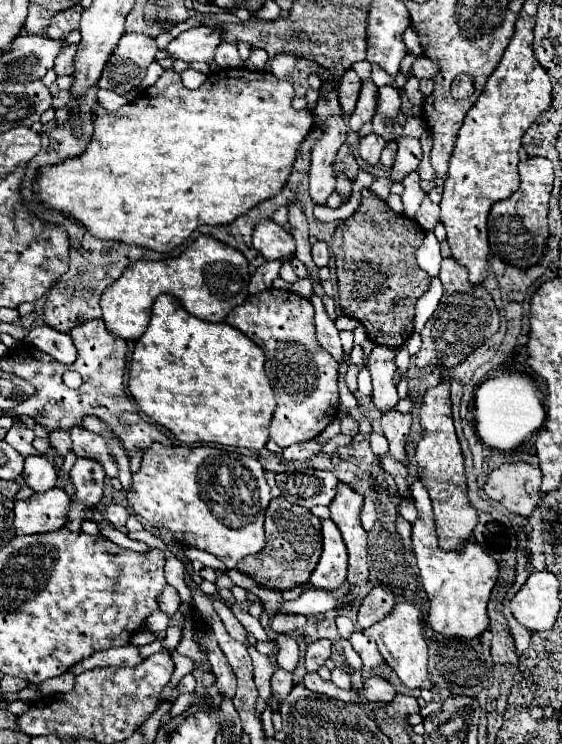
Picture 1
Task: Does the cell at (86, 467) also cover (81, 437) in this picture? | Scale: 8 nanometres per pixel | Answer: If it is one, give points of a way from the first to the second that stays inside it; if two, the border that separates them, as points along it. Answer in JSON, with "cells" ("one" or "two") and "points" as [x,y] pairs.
{"cells":"two","points":[[78,457],[98,459],[103,464],[108,480]]}

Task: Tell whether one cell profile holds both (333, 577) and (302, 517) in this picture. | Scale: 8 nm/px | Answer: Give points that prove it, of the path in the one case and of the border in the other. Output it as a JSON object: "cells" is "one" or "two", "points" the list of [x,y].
{"cells":"two","points":[[309,583],[310,576],[316,569],[323,550],[321,520]]}

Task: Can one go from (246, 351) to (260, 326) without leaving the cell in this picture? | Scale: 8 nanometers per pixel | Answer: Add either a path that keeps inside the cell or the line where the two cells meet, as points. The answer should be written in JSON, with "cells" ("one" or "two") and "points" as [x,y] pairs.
{"cells":"two","points":[[225,322],[243,332],[243,335],[248,336],[264,352],[265,371],[276,397],[275,410],[271,417],[269,428]]}

